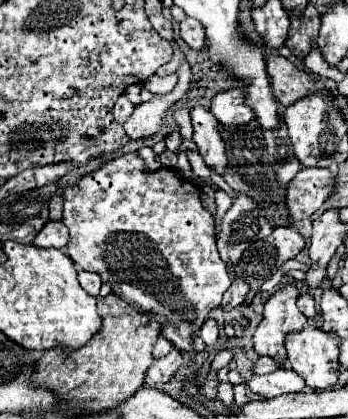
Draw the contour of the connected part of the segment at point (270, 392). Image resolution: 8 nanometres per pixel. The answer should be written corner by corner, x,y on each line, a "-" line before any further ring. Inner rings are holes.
279,368
265,376
251,376
249,380
241,378
237,370
231,370
228,380
231,384
247,384
255,394
261,394
265,398
277,398
281,394
299,392
305,388
303,378
295,370
287,370
287,368

